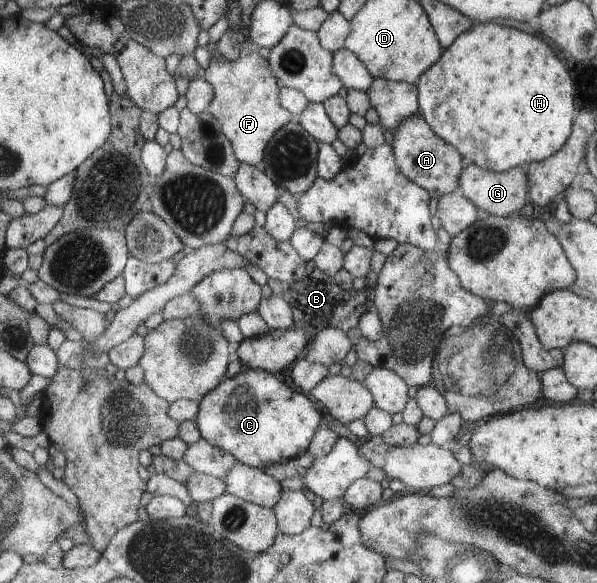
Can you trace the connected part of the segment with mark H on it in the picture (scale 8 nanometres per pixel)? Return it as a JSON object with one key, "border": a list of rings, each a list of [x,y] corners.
{"border":[[[477,23],[472,30],[466,31],[461,34],[457,41],[449,50],[444,50],[443,56],[437,64],[429,68],[420,81],[416,83],[419,88],[419,105],[421,114],[435,134],[439,138],[443,138],[445,142],[455,146],[459,152],[465,157],[466,161],[475,162],[480,168],[485,170],[496,171],[499,173],[507,172],[519,166],[526,167],[533,162],[541,162],[556,154],[565,146],[572,137],[574,128],[575,114],[577,114],[577,104],[575,104],[575,94],[573,94],[573,78],[571,72],[563,66],[563,62],[555,56],[553,48],[543,42],[537,36],[531,36],[527,32],[515,30],[513,28],[505,28],[494,23]]]}

